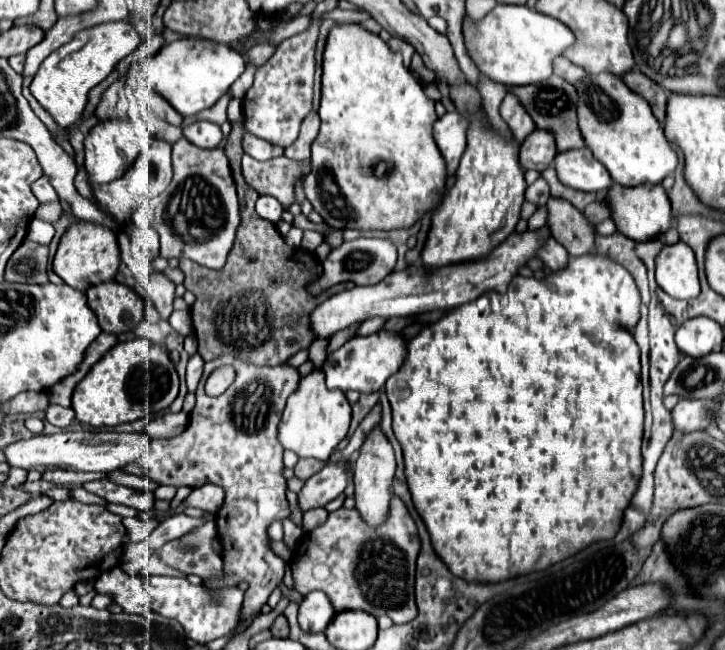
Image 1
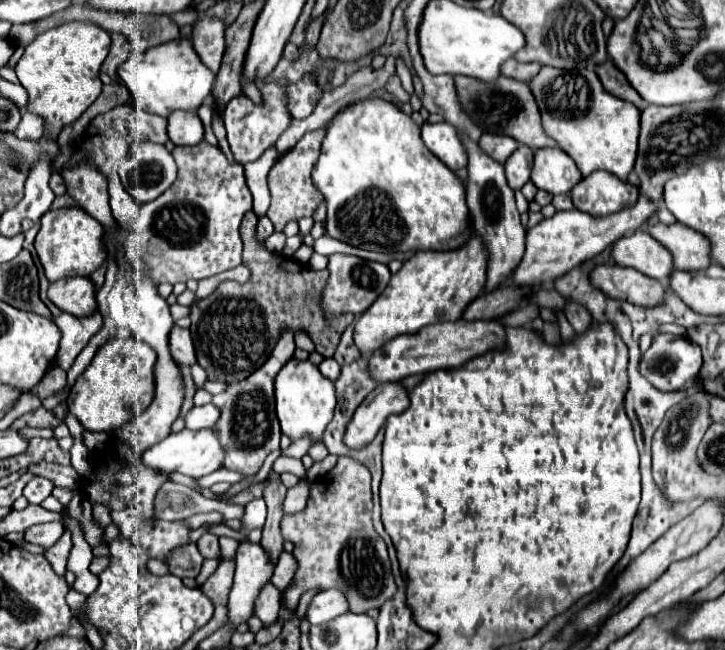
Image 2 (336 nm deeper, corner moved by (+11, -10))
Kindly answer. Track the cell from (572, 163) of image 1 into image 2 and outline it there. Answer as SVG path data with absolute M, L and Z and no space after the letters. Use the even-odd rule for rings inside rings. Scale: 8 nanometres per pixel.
M544 147L534 153L532 183L552 195L570 193L582 179L576 163L560 147Z

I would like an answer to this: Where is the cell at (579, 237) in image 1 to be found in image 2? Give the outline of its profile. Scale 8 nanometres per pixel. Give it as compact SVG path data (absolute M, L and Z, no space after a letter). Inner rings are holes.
M598 265L592 271L592 283L608 297L636 303L638 307L658 307L668 297L664 283L620 265Z

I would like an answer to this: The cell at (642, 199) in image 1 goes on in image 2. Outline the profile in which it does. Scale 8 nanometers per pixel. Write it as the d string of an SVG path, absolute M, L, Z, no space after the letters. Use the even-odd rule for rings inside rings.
M594 171L572 187L570 197L576 209L592 215L610 215L638 201L638 187L616 179L608 171Z

